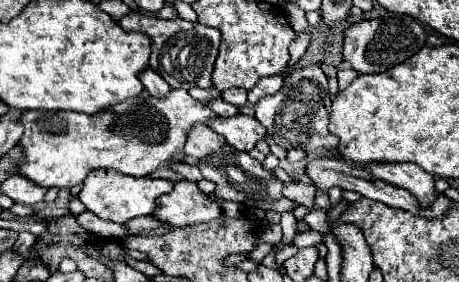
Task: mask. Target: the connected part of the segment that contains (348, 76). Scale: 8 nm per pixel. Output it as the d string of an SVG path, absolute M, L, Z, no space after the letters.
M346 67L346 69L340 69L338 71L338 83L340 83L340 91L342 89L346 89L354 79L358 77L358 71L352 71L350 67Z

